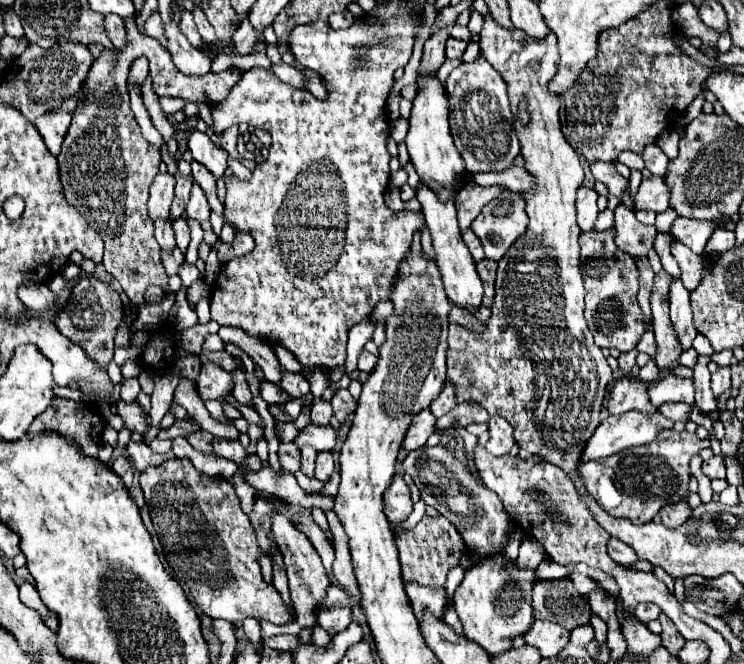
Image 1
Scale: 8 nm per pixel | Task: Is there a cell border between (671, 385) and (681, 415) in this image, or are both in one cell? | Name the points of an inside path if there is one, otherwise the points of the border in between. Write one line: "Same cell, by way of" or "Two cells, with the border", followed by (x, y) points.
Two cells, with the border (658, 407), (659, 405), (668, 402), (683, 402), (688, 403), (692, 406)

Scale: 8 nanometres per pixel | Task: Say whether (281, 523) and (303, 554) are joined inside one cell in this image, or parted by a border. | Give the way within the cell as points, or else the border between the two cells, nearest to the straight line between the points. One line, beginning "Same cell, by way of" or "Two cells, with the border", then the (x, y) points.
Same cell, by way of (291, 541)

